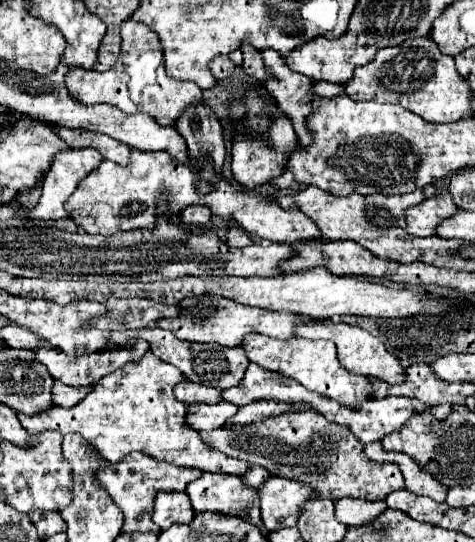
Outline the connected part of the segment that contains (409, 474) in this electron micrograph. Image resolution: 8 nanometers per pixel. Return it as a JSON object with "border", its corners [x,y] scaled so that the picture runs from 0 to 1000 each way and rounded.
{"border":[[[785,814],[777,817],[781,825],[768,821],[768,839],[777,847],[789,847],[789,851],[823,851],[832,858],[840,858],[848,880],[853,880],[853,902],[869,906],[874,913],[891,913],[891,917],[907,917],[912,924],[924,924],[933,928],[937,917],[941,917],[941,899],[924,895],[924,887],[916,887],[903,873],[891,873],[891,865],[882,865],[882,858],[874,858],[874,851],[865,851],[857,839],[848,836],[815,836],[806,832],[798,821],[802,814]]]}

